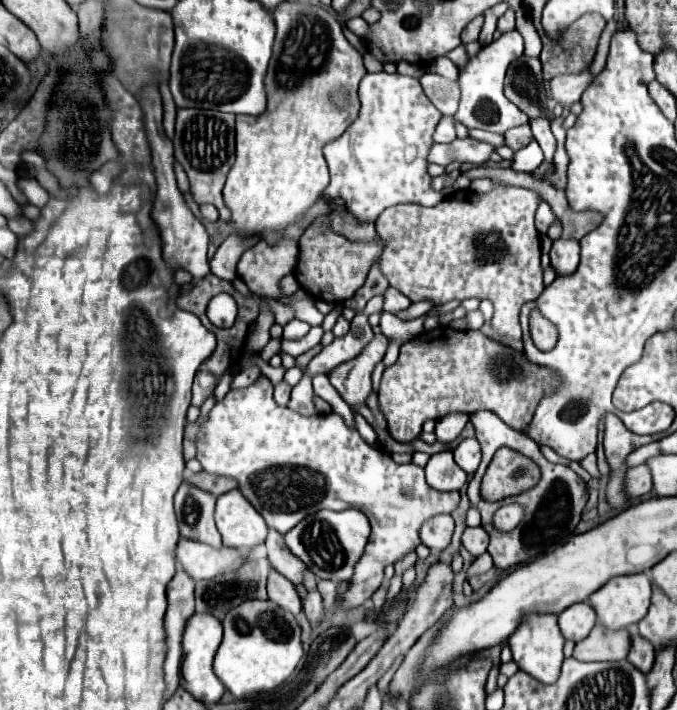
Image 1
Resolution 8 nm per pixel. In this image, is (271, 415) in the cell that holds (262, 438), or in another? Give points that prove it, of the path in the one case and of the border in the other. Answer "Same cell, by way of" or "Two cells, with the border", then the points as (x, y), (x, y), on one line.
Same cell, by way of (260, 436)

